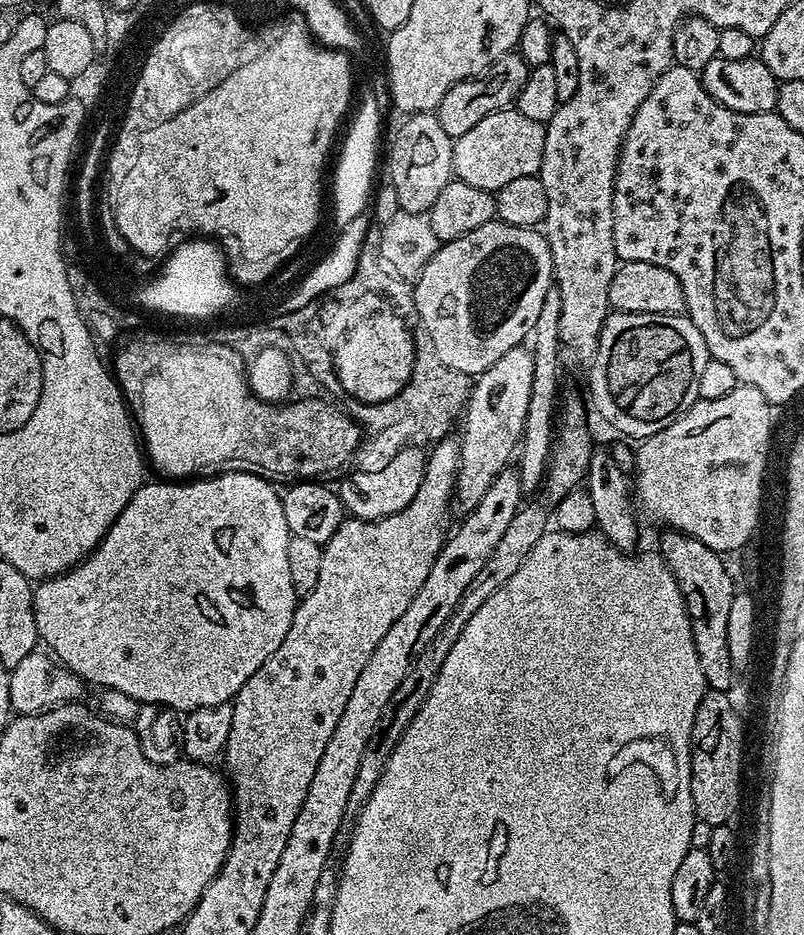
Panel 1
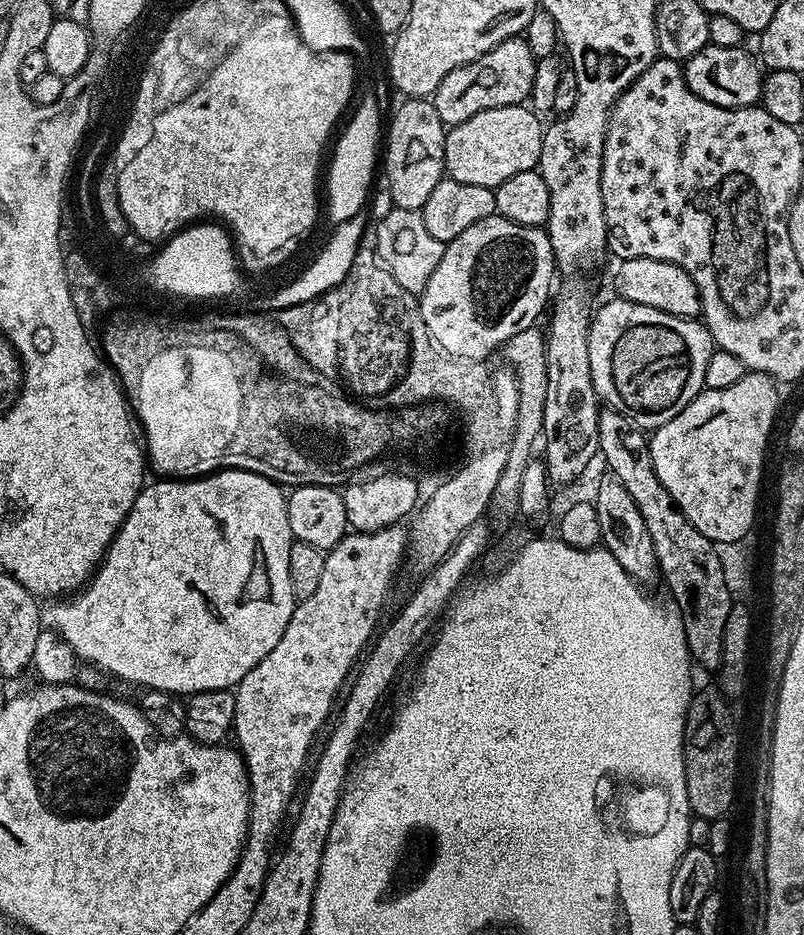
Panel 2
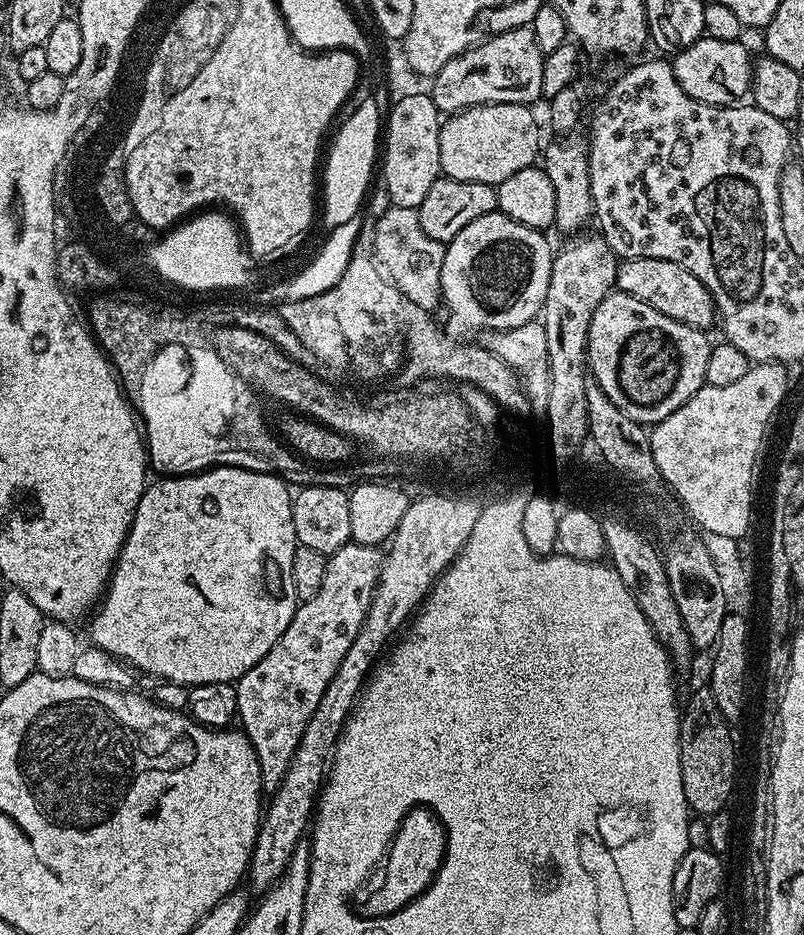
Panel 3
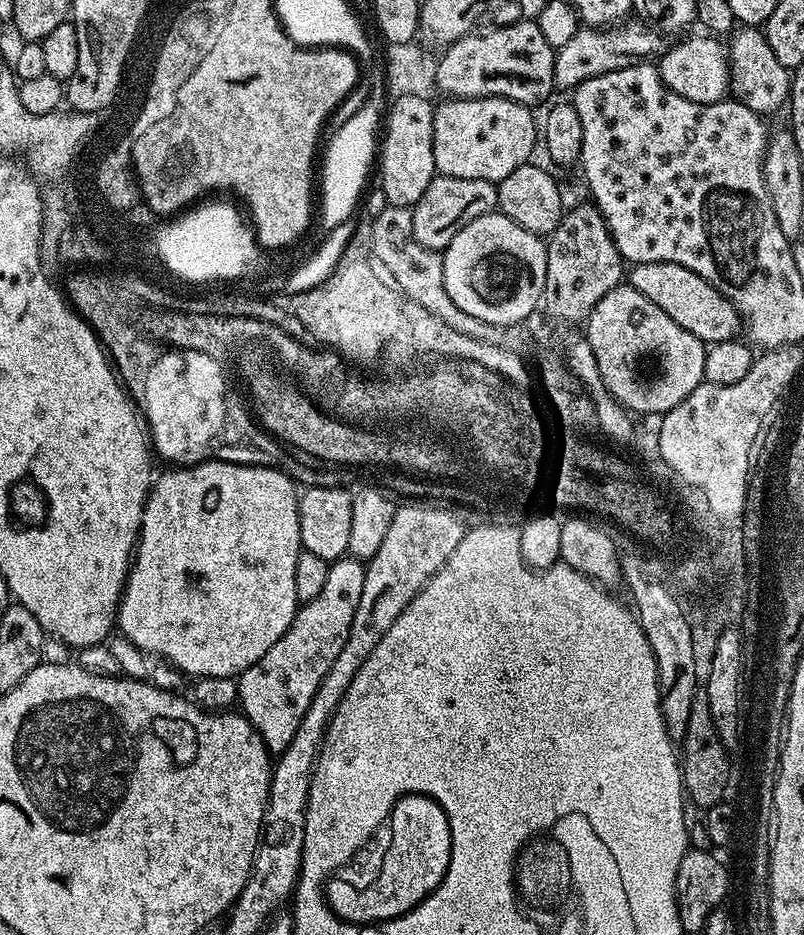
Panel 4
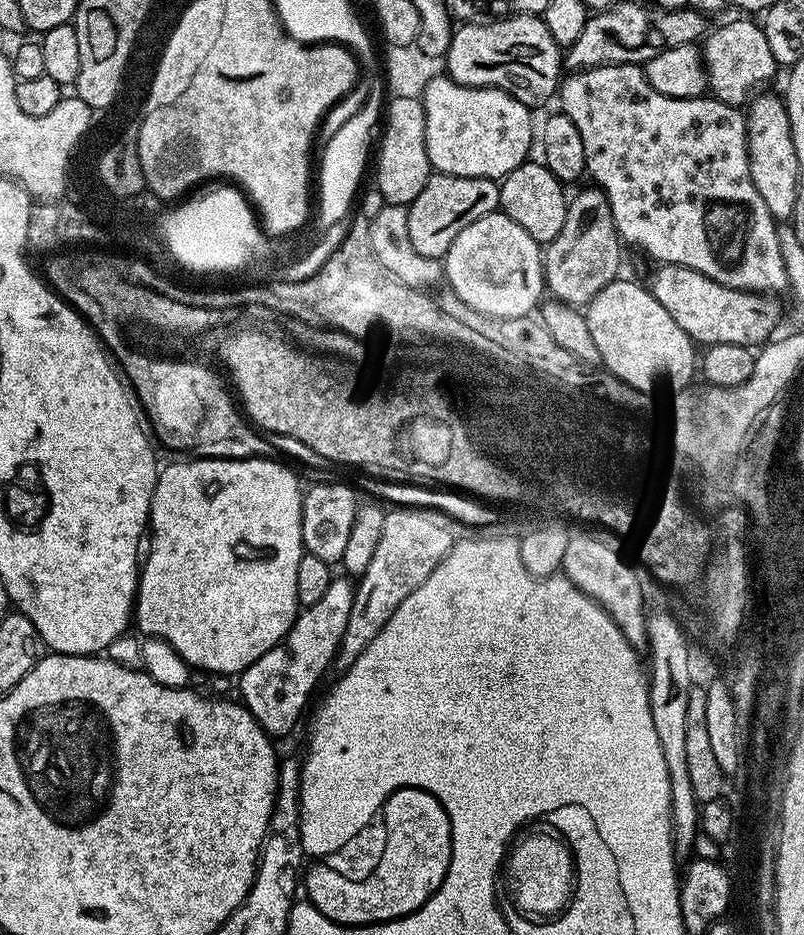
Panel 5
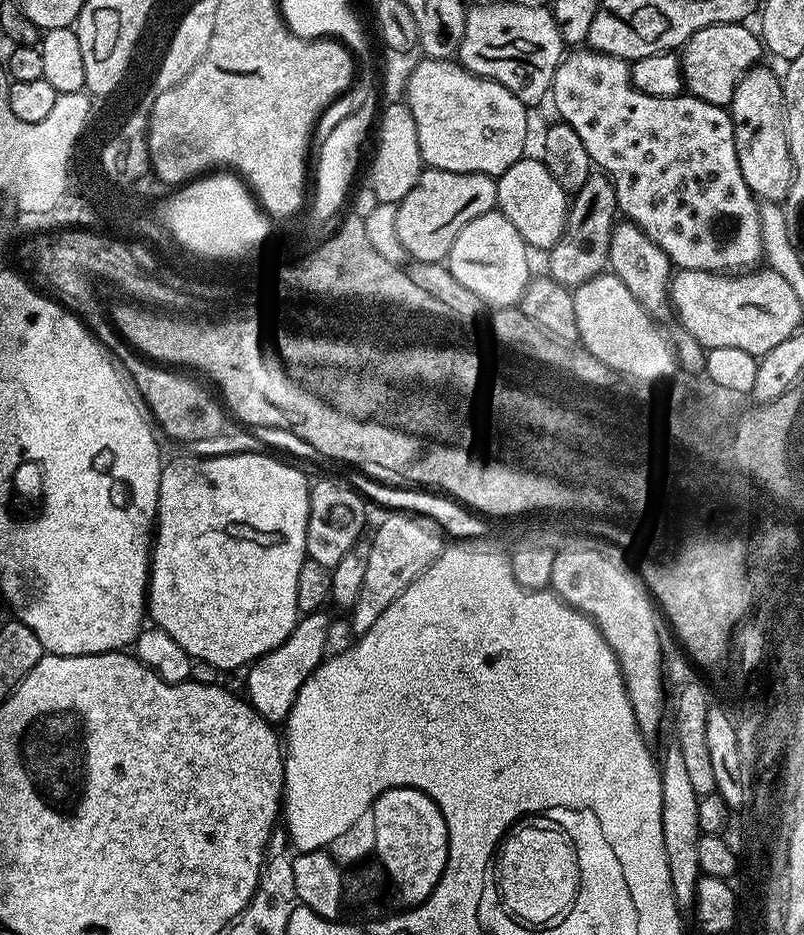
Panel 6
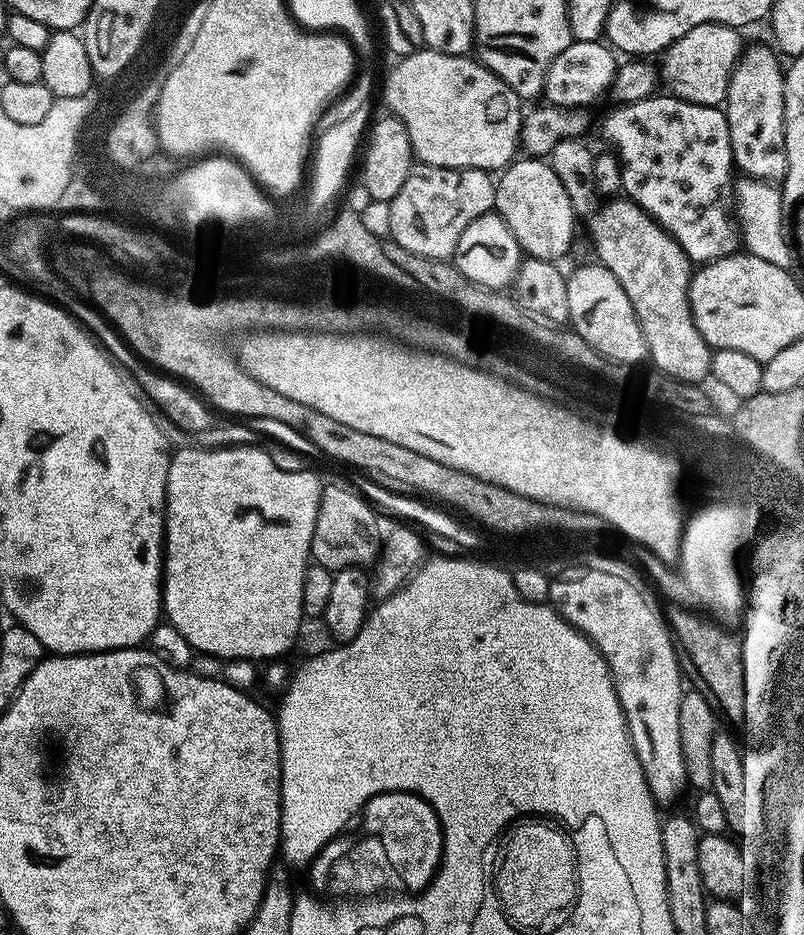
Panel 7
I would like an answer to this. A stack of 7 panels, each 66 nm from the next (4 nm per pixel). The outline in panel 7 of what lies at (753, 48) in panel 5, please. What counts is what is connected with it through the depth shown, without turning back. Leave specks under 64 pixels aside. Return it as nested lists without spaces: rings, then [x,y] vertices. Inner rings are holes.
[[[725,24],[694,26],[690,34],[678,38],[659,57],[658,71],[665,88],[680,100],[715,108],[723,105],[734,66],[740,60],[741,33]]]

